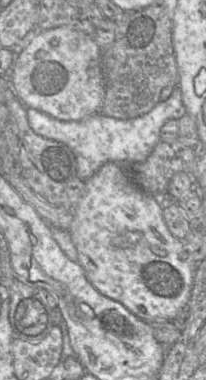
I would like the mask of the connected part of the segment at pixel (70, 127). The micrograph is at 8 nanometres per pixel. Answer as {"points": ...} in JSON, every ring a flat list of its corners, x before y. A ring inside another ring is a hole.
{"points":[[178,86,170,97,159,101,148,113,133,119,117,119,102,113,95,113,79,121,62,121,34,108,27,108,27,117,33,131,47,139,56,140,68,146,77,162,77,177,88,180,107,162,117,162,126,171,131,166,144,162,160,139,160,129,167,120,180,119,186,114,182,93]]}

